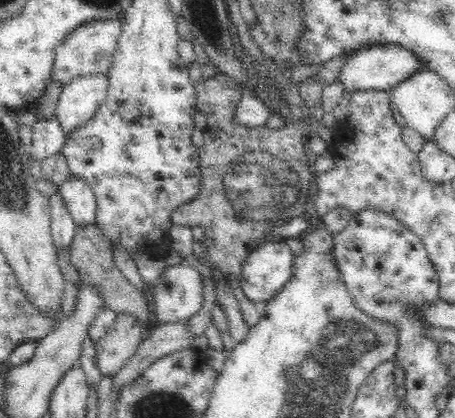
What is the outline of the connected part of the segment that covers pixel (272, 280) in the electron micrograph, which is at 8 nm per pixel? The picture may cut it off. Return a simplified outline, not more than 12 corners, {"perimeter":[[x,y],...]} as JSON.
{"perimeter":[[268,240],[247,255],[237,284],[263,304],[294,277],[294,250]]}

